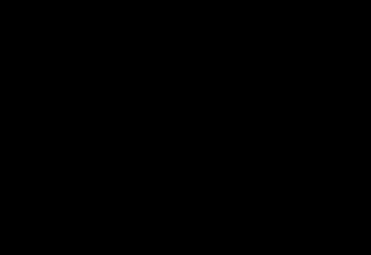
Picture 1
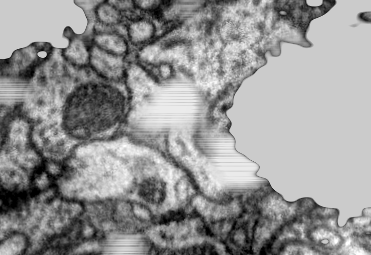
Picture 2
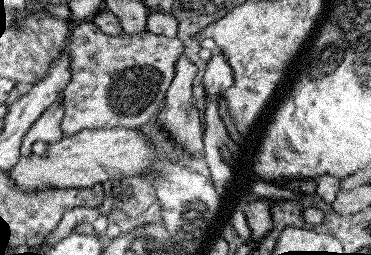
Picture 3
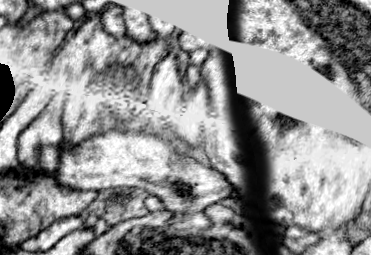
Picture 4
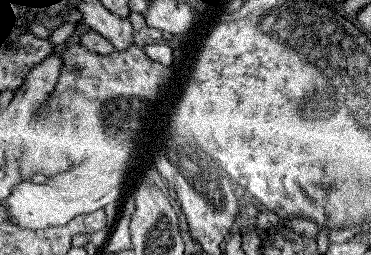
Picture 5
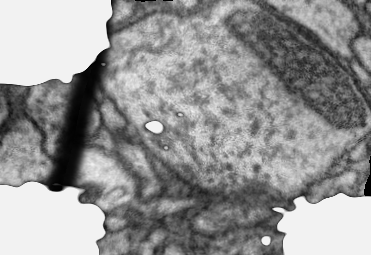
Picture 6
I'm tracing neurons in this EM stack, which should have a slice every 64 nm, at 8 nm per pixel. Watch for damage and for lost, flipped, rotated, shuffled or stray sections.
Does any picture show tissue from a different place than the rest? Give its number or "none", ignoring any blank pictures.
none

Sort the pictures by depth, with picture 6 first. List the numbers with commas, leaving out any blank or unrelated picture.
6, 2, 4, 3, 5

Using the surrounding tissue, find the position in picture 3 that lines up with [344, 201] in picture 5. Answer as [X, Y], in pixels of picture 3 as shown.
[342, 163]

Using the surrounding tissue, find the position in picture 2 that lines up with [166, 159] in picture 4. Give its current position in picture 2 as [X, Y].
[133, 162]

